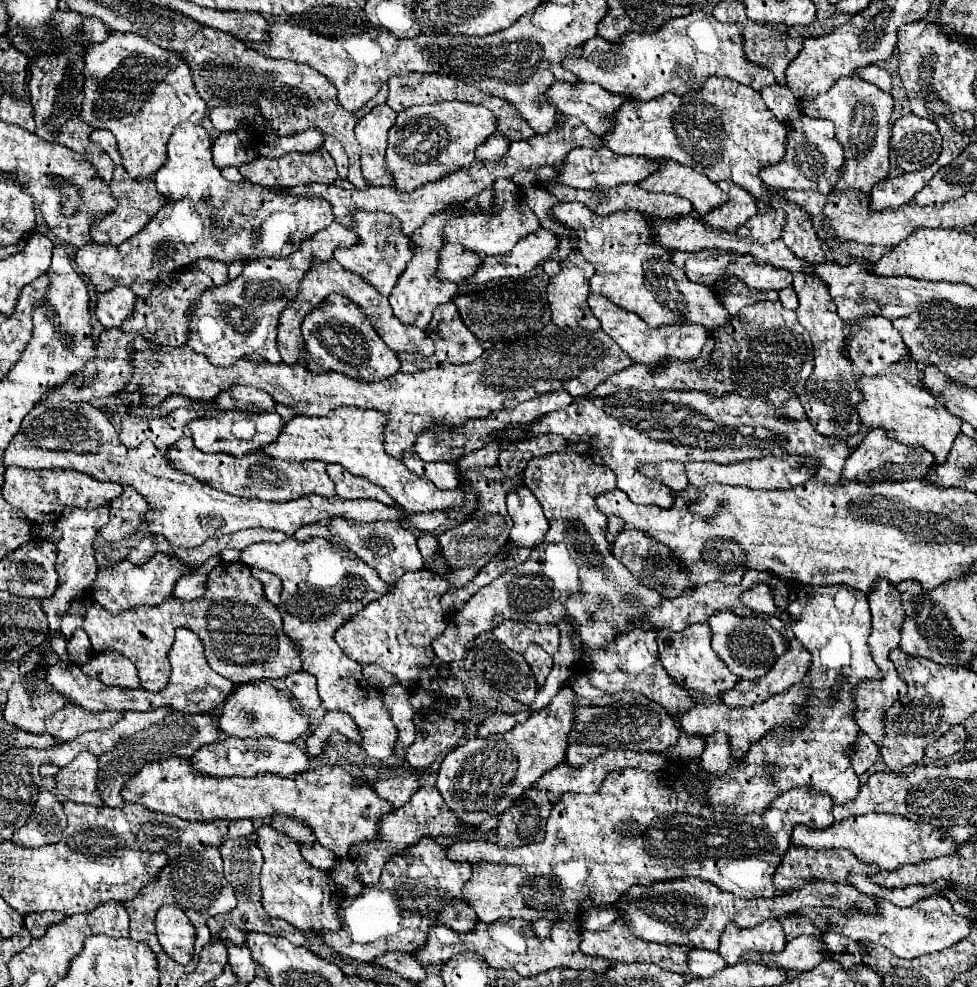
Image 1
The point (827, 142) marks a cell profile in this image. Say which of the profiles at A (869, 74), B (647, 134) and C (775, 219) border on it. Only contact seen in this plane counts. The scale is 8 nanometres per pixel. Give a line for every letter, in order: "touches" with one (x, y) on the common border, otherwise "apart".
A: apart
B: touches (775, 163)
C: apart

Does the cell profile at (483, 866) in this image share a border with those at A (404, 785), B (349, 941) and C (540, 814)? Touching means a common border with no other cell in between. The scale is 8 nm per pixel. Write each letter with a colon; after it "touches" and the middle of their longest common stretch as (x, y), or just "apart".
A: apart
B: touches (465, 885)
C: touches (534, 842)

